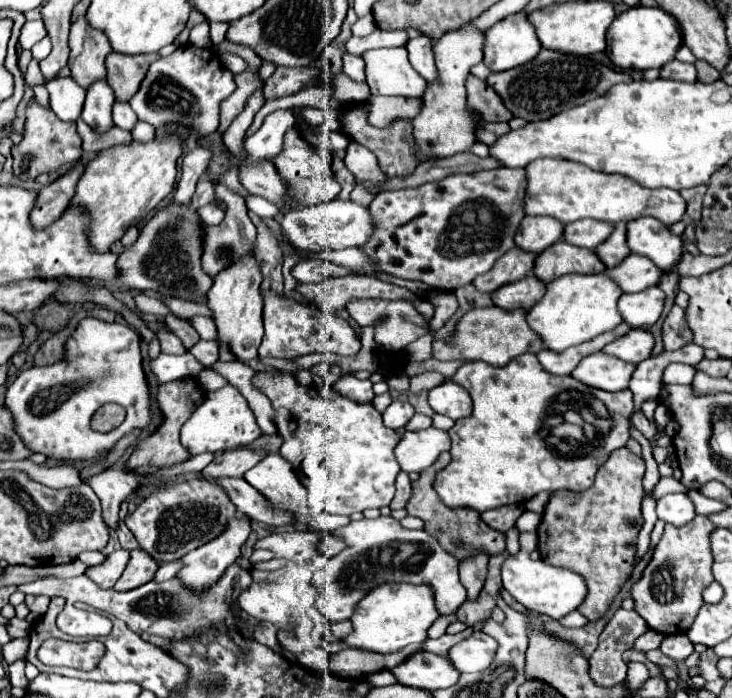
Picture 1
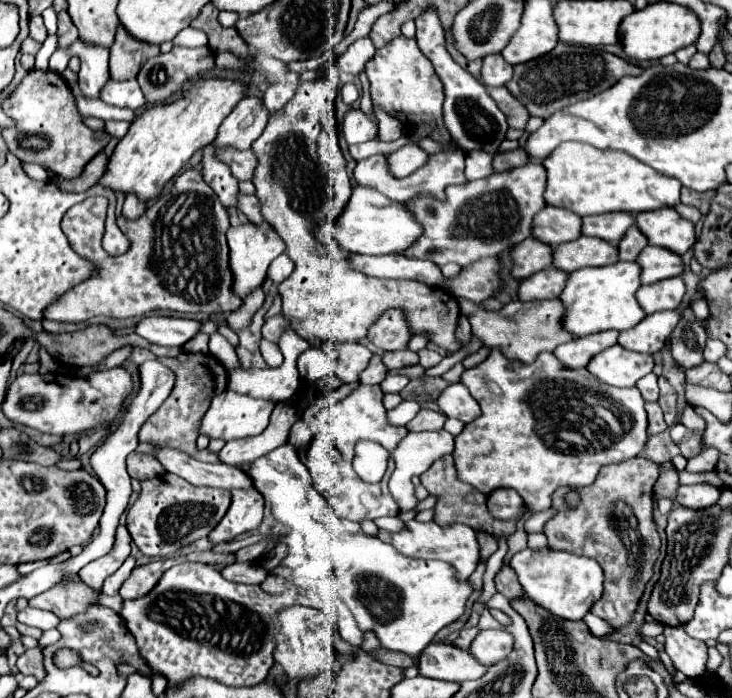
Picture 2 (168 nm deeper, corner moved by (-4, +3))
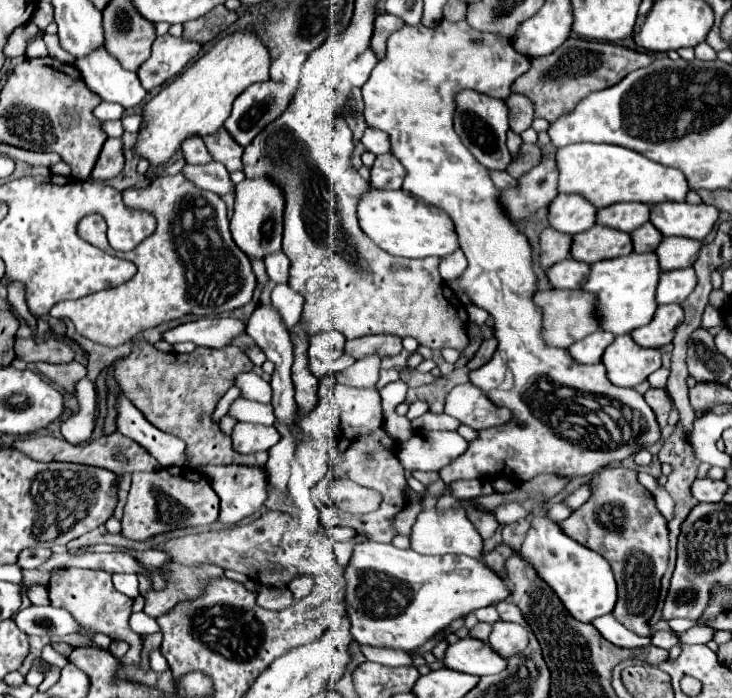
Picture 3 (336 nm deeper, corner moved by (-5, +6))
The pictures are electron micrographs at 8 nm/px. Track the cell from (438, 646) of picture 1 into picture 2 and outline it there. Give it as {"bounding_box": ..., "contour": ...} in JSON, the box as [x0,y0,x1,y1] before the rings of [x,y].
{"bounding_box":[453,627,479,649],"contour":[[[479,627],[461,629],[461,633],[459,633],[459,637],[453,641],[453,645],[459,647],[459,649],[469,649],[469,645],[471,645],[471,641],[473,641],[473,637],[475,637],[477,633],[479,633]]]}

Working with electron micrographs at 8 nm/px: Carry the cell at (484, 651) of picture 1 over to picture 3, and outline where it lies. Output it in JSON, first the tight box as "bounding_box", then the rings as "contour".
{"bounding_box":[488,620,528,658],"contour":[[[500,620],[494,624],[494,630],[492,630],[488,642],[504,658],[510,658],[514,654],[520,654],[528,646],[528,632],[520,624]]]}

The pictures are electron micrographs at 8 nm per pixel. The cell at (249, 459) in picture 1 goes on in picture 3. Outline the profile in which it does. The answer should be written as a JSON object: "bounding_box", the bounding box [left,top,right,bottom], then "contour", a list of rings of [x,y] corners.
{"bounding_box":[232,422,280,454],"contour":[[[238,422],[232,430],[232,442],[234,450],[240,454],[252,454],[270,450],[280,440],[280,432],[274,426],[262,426],[262,424],[250,424],[250,422]]]}

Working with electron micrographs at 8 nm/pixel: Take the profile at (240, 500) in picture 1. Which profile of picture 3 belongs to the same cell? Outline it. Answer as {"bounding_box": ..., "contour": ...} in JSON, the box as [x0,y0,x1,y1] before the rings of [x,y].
{"bounding_box":[116,394,188,466],"contour":[[[118,394],[116,398],[116,412],[118,432],[138,442],[148,454],[152,454],[160,462],[160,466],[188,466],[186,444],[176,436],[154,428],[124,394]]]}

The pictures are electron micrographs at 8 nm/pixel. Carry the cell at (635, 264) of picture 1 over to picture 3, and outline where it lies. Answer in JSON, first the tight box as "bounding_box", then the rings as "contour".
{"bounding_box":[656,236,704,270],"contour":[[[670,236],[664,238],[662,244],[656,248],[660,268],[662,270],[678,270],[678,268],[688,268],[698,260],[698,252],[704,246],[700,240],[684,238],[684,236]]]}

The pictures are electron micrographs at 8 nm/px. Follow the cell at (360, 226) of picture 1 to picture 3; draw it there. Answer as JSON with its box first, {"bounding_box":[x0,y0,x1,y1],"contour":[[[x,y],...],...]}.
{"bounding_box":[358,190,460,258],"contour":[[[374,190],[366,194],[358,206],[358,220],[362,230],[392,256],[428,258],[448,256],[460,248],[452,218],[438,206],[418,202],[404,190]]]}

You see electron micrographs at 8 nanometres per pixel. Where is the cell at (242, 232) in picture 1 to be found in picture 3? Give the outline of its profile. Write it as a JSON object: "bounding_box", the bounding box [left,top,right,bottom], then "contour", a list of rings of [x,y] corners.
{"bounding_box":[180,136,212,164],"contour":[[[192,136],[192,138],[186,138],[182,144],[180,144],[180,150],[184,154],[184,160],[188,164],[206,164],[206,162],[212,162],[210,160],[210,154],[206,152],[206,146],[202,142],[200,136]]]}

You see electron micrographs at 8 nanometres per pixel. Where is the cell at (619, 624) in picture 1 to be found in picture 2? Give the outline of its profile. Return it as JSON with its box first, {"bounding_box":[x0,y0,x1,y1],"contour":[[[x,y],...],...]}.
{"bounding_box":[639,621,663,637],"contour":[[[645,621],[643,625],[641,625],[641,631],[639,631],[639,635],[641,637],[657,637],[657,635],[661,635],[663,633],[663,625],[661,623],[657,623],[657,621]]]}

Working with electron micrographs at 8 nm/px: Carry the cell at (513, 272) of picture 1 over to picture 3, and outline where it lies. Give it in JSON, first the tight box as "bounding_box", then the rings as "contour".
{"bounding_box":[540,228,572,268],"contour":[[[546,228],[540,234],[540,264],[542,268],[550,268],[556,262],[564,260],[570,256],[570,246],[572,246],[572,236],[564,232],[556,232],[554,228]]]}

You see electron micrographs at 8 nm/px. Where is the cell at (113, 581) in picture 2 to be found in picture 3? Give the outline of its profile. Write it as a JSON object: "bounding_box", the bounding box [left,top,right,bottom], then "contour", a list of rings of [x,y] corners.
{"bounding_box":[114,574,140,598],"contour":[[[114,574],[114,586],[118,592],[130,596],[130,598],[136,598],[140,596],[138,592],[138,576],[134,574]]]}

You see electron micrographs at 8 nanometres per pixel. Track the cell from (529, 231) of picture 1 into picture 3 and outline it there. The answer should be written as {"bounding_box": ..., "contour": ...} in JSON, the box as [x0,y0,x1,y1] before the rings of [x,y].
{"bounding_box":[548,194,596,236],"contour":[[[558,194],[550,204],[548,220],[552,228],[574,236],[596,224],[596,212],[596,206],[584,196]]]}

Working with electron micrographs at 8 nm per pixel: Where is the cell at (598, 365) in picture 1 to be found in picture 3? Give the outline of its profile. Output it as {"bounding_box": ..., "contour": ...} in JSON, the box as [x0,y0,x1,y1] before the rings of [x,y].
{"bounding_box":[602,334,660,386],"contour":[[[630,334],[616,336],[614,342],[606,348],[602,362],[608,370],[608,380],[616,386],[638,386],[644,382],[660,364],[658,348],[638,346]]]}

